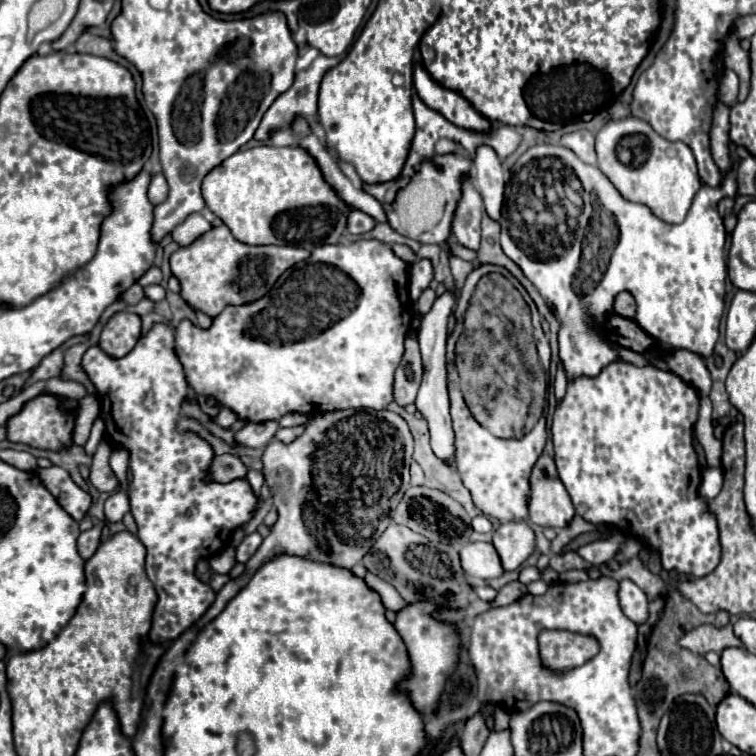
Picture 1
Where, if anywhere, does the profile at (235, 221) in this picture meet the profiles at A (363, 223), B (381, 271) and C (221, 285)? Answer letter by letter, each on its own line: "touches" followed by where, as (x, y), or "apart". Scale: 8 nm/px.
A: touches (347, 219)
B: touches (327, 244)
C: touches (238, 239)

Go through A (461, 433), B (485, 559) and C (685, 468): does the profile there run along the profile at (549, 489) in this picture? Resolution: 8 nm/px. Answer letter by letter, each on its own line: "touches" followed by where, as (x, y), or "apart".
A: touches (530, 488)
B: apart
C: touches (569, 496)

